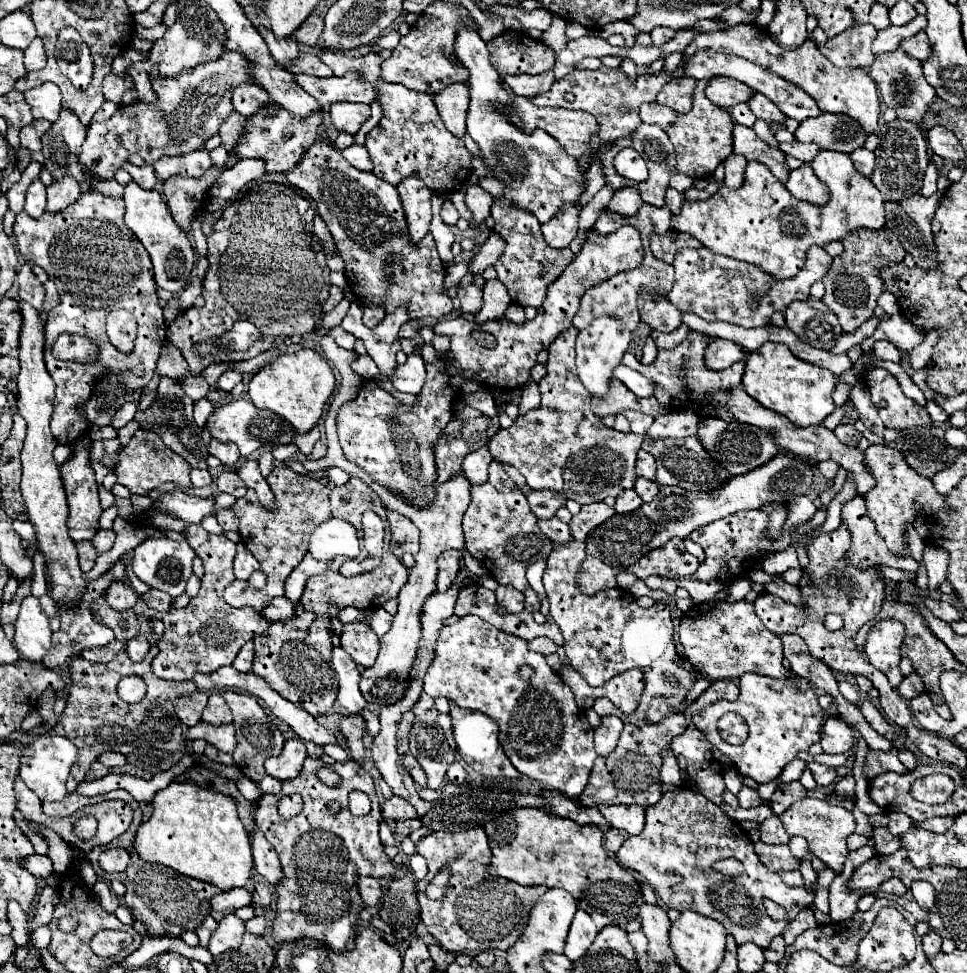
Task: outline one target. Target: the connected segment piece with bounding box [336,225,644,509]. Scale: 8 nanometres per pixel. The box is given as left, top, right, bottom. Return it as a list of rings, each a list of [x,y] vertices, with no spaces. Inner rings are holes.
[[[624,225],[618,231],[602,237],[596,235],[592,229],[586,235],[586,241],[580,249],[580,253],[574,255],[574,261],[564,269],[564,273],[548,287],[546,299],[538,309],[536,319],[526,321],[524,325],[516,325],[508,319],[498,319],[498,321],[486,321],[484,325],[474,325],[474,321],[468,319],[452,319],[452,321],[438,321],[434,325],[434,333],[438,335],[448,335],[452,345],[450,345],[450,353],[440,355],[438,363],[426,365],[428,377],[426,377],[426,385],[420,391],[420,401],[418,405],[402,405],[398,399],[394,399],[390,393],[382,391],[374,381],[364,381],[360,393],[356,395],[356,399],[344,403],[338,411],[336,417],[336,427],[338,427],[338,437],[340,437],[340,445],[342,451],[346,455],[348,461],[356,463],[358,467],[362,467],[372,479],[376,479],[376,483],[380,483],[382,487],[388,487],[388,491],[392,491],[394,495],[398,495],[400,499],[404,499],[406,503],[412,503],[416,509],[426,509],[428,505],[432,505],[432,501],[436,499],[436,463],[434,463],[434,443],[438,441],[440,429],[446,427],[446,423],[452,419],[452,401],[454,397],[458,397],[460,385],[464,383],[464,379],[476,379],[482,385],[488,387],[496,387],[496,389],[520,389],[530,381],[530,369],[536,365],[536,355],[542,349],[548,349],[548,345],[564,331],[572,325],[572,317],[576,315],[578,307],[580,307],[580,297],[584,295],[584,291],[588,287],[598,285],[600,281],[620,273],[620,271],[628,271],[628,269],[636,269],[642,263],[642,255],[644,255],[644,247],[640,241],[640,233],[636,227],[632,225]],[[472,329],[480,329],[480,331],[488,331],[496,337],[498,345],[494,349],[484,349],[480,347],[472,337],[470,331]]]

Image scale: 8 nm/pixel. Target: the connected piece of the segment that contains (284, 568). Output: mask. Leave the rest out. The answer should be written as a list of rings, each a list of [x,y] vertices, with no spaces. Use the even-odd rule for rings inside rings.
[[[276,465],[272,469],[272,475],[268,477],[268,483],[276,495],[278,505],[268,511],[264,509],[253,489],[248,489],[242,499],[236,499],[232,511],[240,517],[240,537],[244,545],[254,553],[254,557],[260,561],[260,569],[268,575],[264,589],[252,589],[244,581],[234,581],[224,591],[224,599],[232,607],[252,607],[256,613],[262,613],[264,605],[272,601],[274,597],[284,595],[284,581],[292,573],[292,569],[302,561],[302,557],[308,551],[308,537],[310,533],[322,525],[326,519],[332,517],[330,511],[330,489],[328,485],[308,477],[294,473],[290,467]]]

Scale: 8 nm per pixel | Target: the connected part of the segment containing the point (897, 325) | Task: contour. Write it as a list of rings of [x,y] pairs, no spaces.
[[[894,315],[890,317],[888,321],[882,321],[878,325],[878,329],[874,331],[872,337],[868,337],[866,341],[862,341],[862,349],[864,353],[870,351],[870,347],[874,345],[874,341],[878,339],[884,339],[884,341],[890,341],[894,343],[900,351],[904,353],[910,353],[914,347],[918,347],[924,339],[924,333],[920,333],[910,321],[904,321],[902,315]]]

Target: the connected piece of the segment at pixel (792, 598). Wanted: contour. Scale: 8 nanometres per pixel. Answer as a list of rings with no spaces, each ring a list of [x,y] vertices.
[[[776,579],[776,581],[772,581],[772,583],[764,585],[764,587],[766,587],[768,593],[772,593],[772,595],[776,595],[776,597],[780,597],[780,599],[784,599],[784,601],[796,605],[796,607],[804,607],[804,597],[802,597],[798,587],[792,587],[792,585],[788,585],[788,583],[780,581],[780,579]]]

